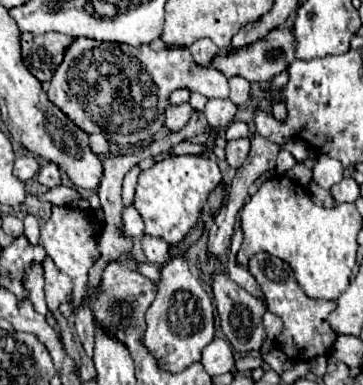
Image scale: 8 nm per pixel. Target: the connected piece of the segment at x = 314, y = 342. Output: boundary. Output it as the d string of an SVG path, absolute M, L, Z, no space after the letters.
M254 254L248 262L248 272L256 278L258 286L262 288L268 300L268 310L280 316L280 320L284 322L282 334L276 338L276 348L282 350L294 362L308 362L320 354L330 354L336 334L328 326L328 314L336 308L336 302L308 298L298 286L292 268L272 254Z

